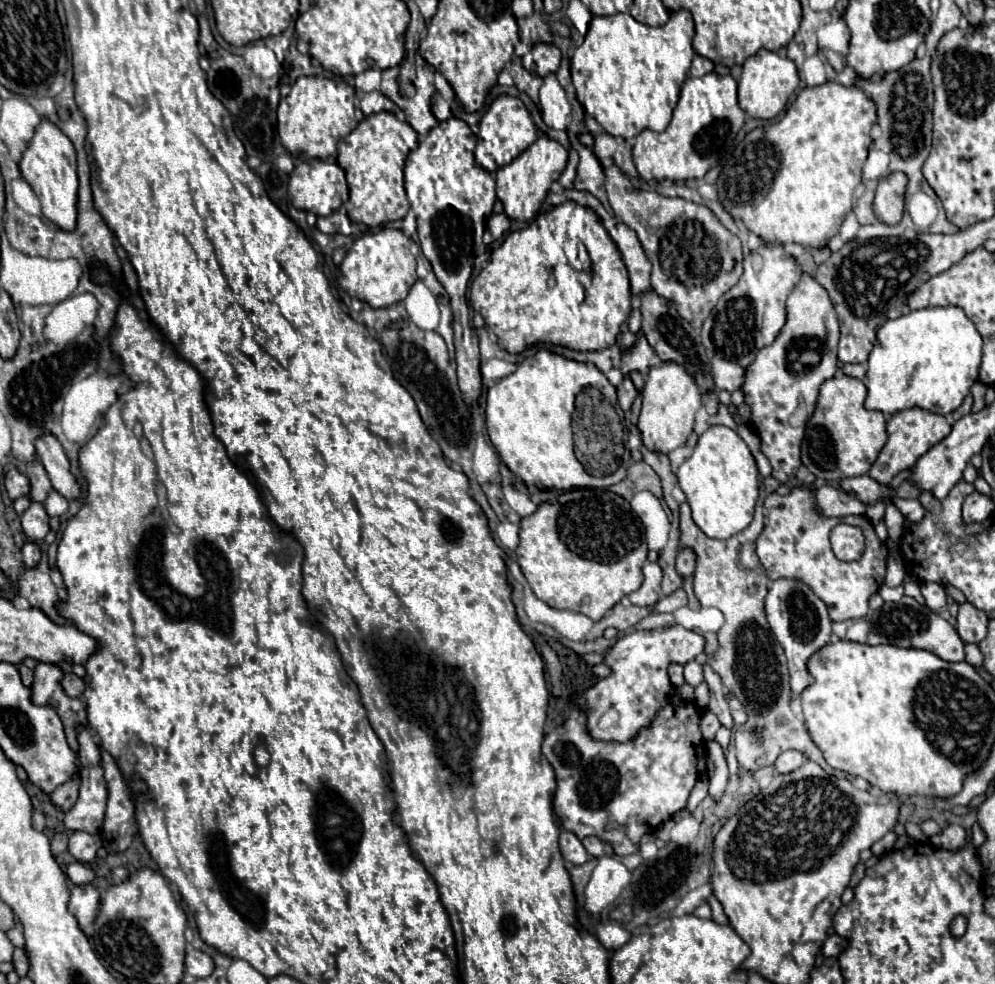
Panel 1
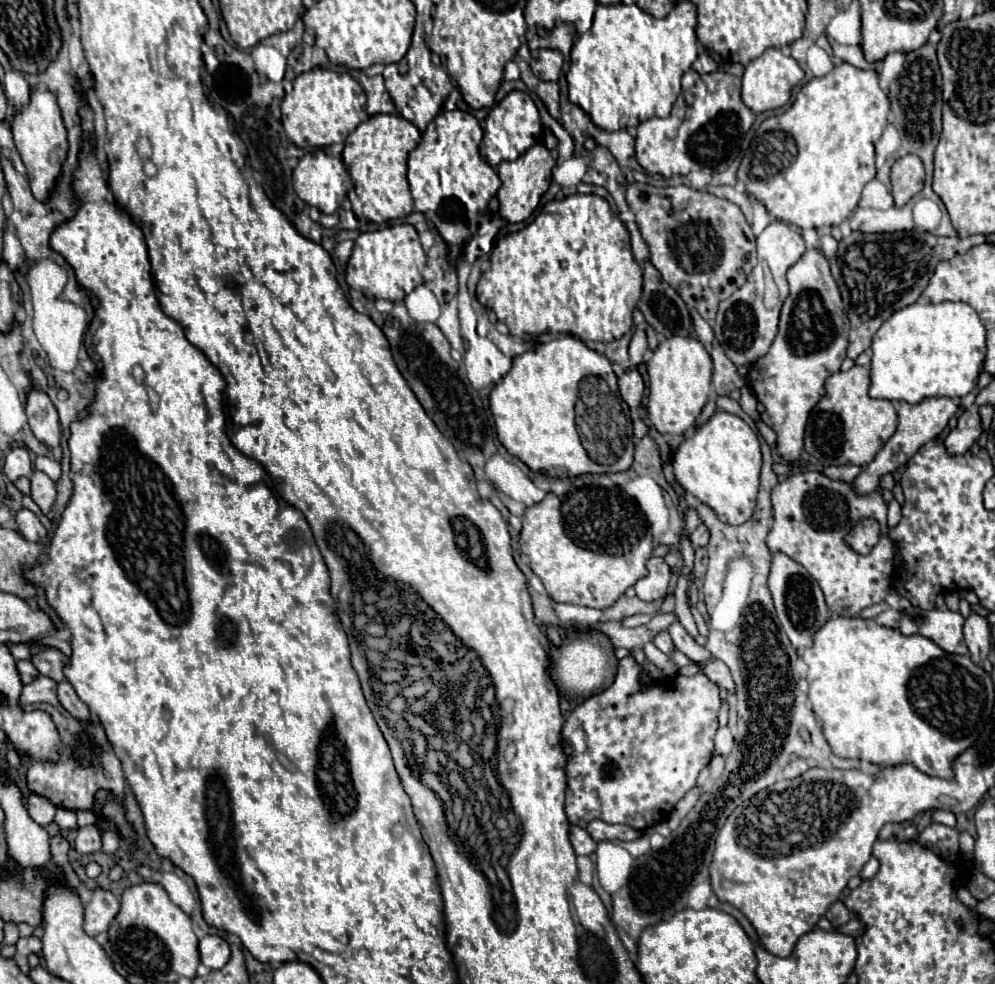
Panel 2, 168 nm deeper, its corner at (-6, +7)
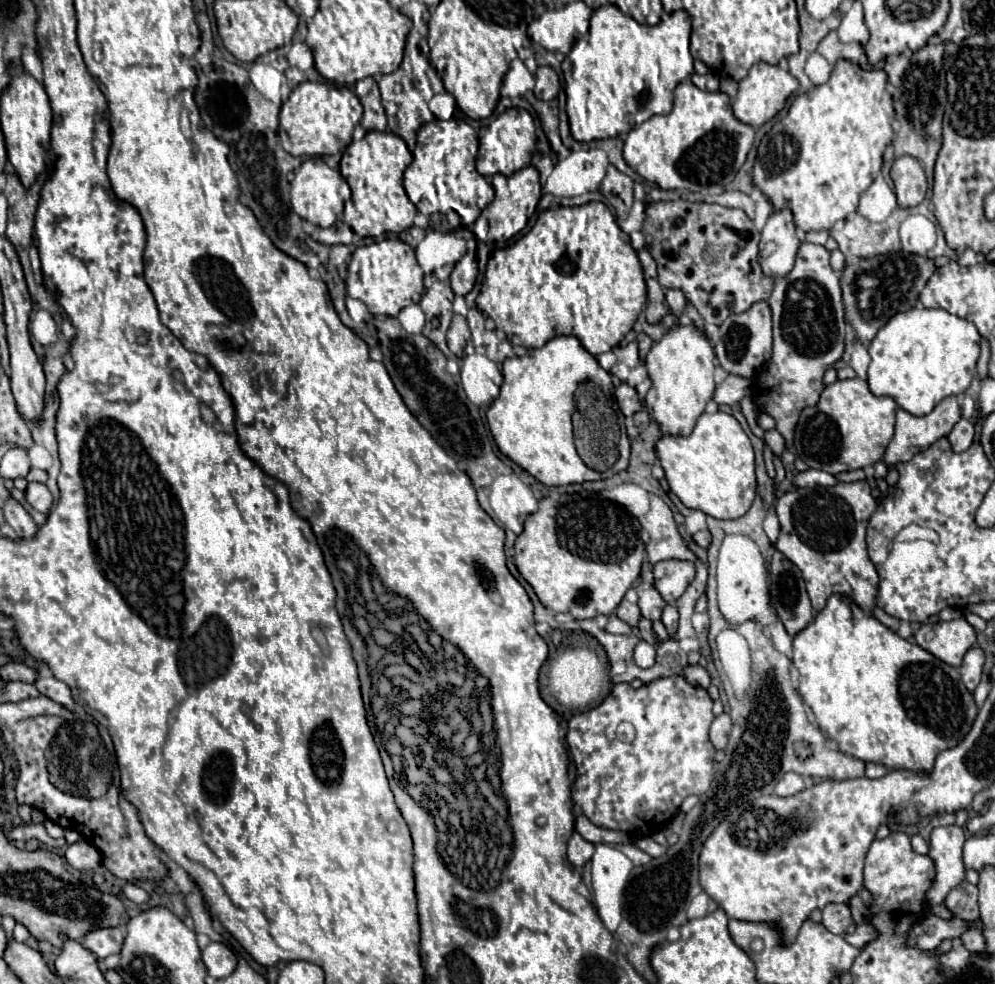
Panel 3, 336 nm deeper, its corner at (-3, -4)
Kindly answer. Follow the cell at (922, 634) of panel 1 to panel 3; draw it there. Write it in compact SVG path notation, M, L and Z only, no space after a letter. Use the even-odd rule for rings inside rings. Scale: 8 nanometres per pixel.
M963 617L955 621L939 621L935 625L921 625L913 637L919 647L953 667L961 667L967 649L975 645L975 629Z

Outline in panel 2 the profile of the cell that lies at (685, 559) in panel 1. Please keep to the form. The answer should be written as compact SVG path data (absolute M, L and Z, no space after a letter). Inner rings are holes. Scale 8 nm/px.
M698 524L698 528L692 532L690 540L692 540L692 546L694 546L694 548L706 546L708 540L710 540L710 532L708 532L708 528L706 528L704 524Z

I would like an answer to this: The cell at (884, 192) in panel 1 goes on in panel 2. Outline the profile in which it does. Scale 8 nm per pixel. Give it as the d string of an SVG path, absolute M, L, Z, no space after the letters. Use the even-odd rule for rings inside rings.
M902 156L892 166L892 196L896 206L904 206L924 188L924 166L918 156Z

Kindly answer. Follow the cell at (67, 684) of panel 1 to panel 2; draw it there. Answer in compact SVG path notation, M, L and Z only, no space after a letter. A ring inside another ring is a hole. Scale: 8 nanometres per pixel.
M46 648L46 650L40 650L40 652L34 652L30 654L30 662L36 666L36 670L42 674L42 676L48 676L56 682L64 680L64 674L62 674L62 668L64 664L68 662L68 658L56 650L56 648Z

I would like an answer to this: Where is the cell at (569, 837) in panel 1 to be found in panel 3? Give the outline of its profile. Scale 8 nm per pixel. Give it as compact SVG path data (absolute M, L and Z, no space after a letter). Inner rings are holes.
M577 831L571 835L569 847L567 847L567 857L575 867L583 867L591 859L593 851L595 851L595 845L587 843Z

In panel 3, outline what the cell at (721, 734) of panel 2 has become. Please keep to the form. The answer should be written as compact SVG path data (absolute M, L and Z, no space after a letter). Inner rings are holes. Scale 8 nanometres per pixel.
M727 713L715 717L713 725L711 725L711 731L709 731L709 737L711 737L711 743L717 751L723 751L727 747L727 739L729 739L729 731L731 731L731 719Z

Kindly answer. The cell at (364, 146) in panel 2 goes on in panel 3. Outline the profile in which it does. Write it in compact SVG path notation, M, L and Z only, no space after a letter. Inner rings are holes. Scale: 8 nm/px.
M369 131L361 141L353 141L345 149L339 171L351 187L351 201L357 211L351 229L357 235L378 238L385 233L401 233L413 225L417 209L403 189L403 171L411 159L407 143L391 131Z

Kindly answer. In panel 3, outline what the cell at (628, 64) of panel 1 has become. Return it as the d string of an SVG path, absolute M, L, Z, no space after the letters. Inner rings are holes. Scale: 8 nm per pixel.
M615 5L595 9L589 33L573 45L561 65L573 137L587 143L623 137L649 117L671 113L677 83L693 73L689 35L691 17L685 11L665 15L661 23L649 27L621 13Z

